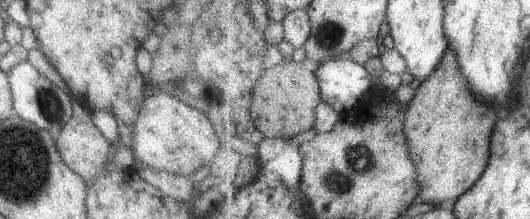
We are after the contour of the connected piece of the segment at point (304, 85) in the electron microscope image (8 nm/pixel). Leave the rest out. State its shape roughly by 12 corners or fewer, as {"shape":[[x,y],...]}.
{"shape":[[309,63],[261,74],[252,118],[265,138],[315,127],[323,99]]}

